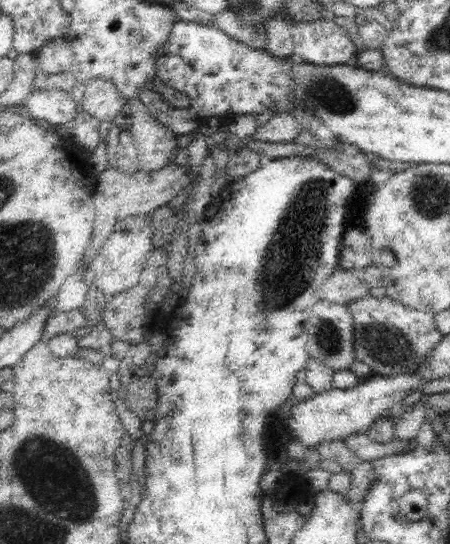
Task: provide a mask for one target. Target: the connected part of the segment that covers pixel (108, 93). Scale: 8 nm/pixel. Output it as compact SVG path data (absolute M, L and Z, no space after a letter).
M93 77L83 88L83 111L95 117L97 121L114 122L115 118L127 103L114 87L114 82L102 77Z

